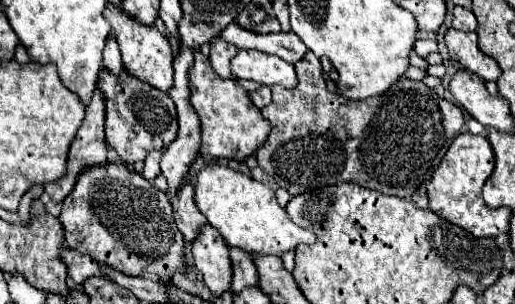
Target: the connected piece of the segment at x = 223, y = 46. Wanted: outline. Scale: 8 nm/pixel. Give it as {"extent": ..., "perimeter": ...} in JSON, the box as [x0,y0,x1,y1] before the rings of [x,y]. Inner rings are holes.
{"extent":[209,39,237,79],"perimeter":[[[213,39],[211,41],[211,53],[209,53],[209,61],[211,61],[211,67],[213,71],[221,77],[221,79],[231,79],[231,59],[237,55],[237,47],[235,45],[229,45],[221,39]]]}

